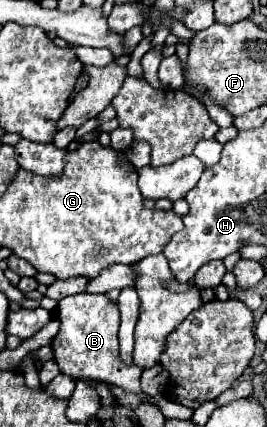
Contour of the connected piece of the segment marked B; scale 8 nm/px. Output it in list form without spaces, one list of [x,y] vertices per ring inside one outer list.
[[[77,293],[59,301],[57,319],[61,321],[59,333],[53,339],[53,355],[61,369],[61,373],[71,375],[73,379],[97,379],[123,387],[125,391],[139,393],[139,377],[141,369],[135,365],[123,363],[119,355],[119,309],[107,295],[91,295]]]

